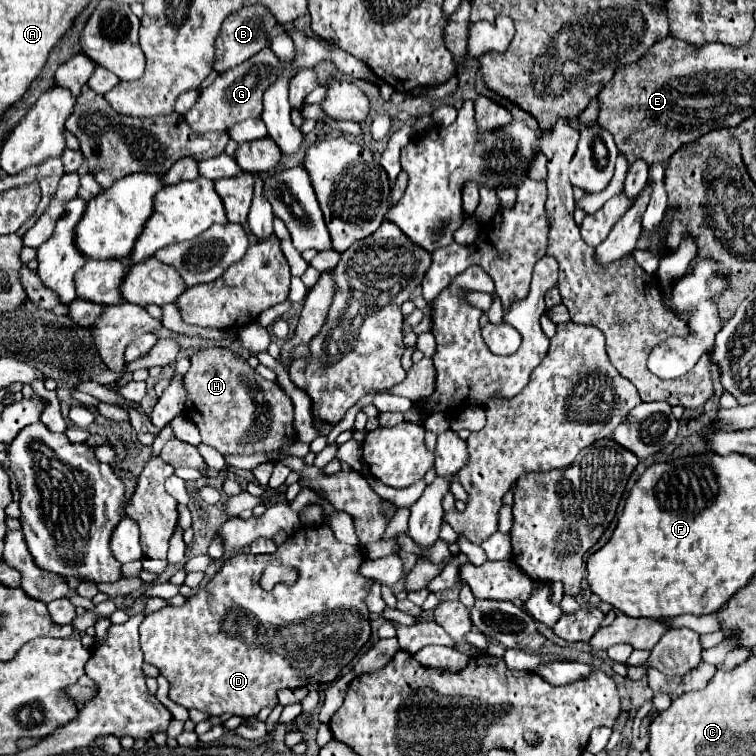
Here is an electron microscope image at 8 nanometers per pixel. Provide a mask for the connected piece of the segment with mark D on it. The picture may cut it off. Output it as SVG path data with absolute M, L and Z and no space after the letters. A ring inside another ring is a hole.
M328 526L300 528L274 554L234 554L222 562L214 578L190 596L184 606L164 606L142 620L140 646L144 660L154 664L170 682L170 698L176 704L212 716L228 712L240 718L252 718L264 706L274 708L278 704L276 692L282 688L334 682L370 638L370 620L364 604L370 586L358 574L362 560L360 548L340 544ZM268 564L294 568L298 580L288 586L278 584L270 592L262 590L258 580Z

